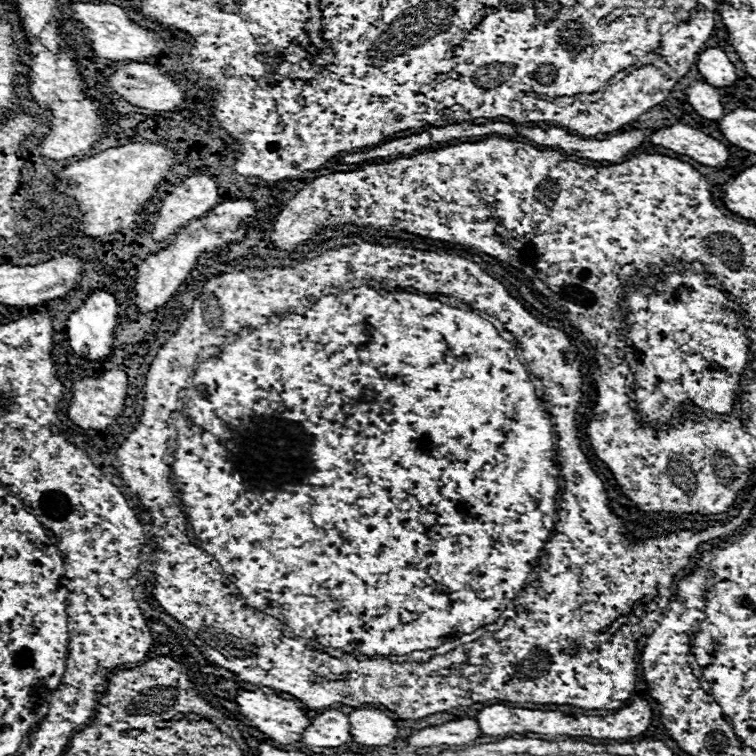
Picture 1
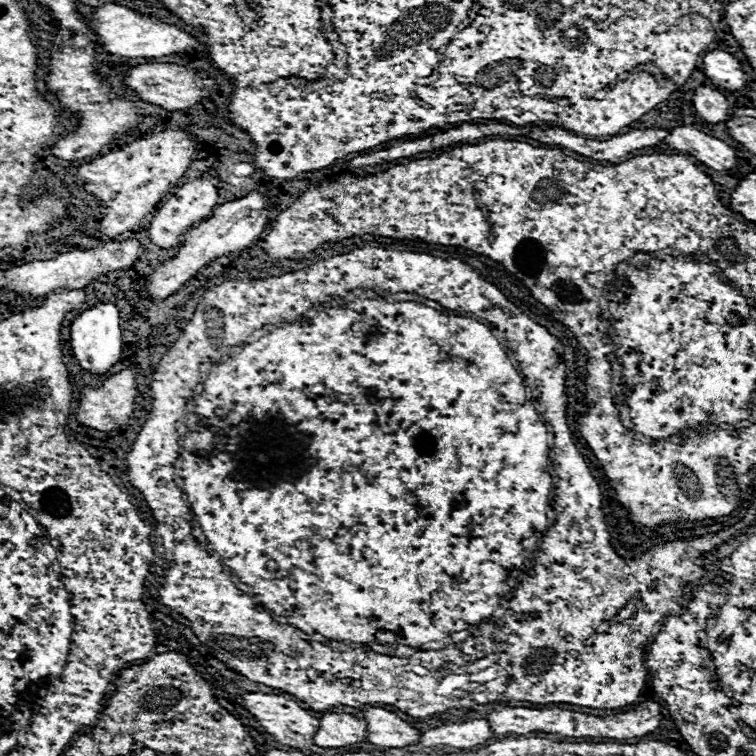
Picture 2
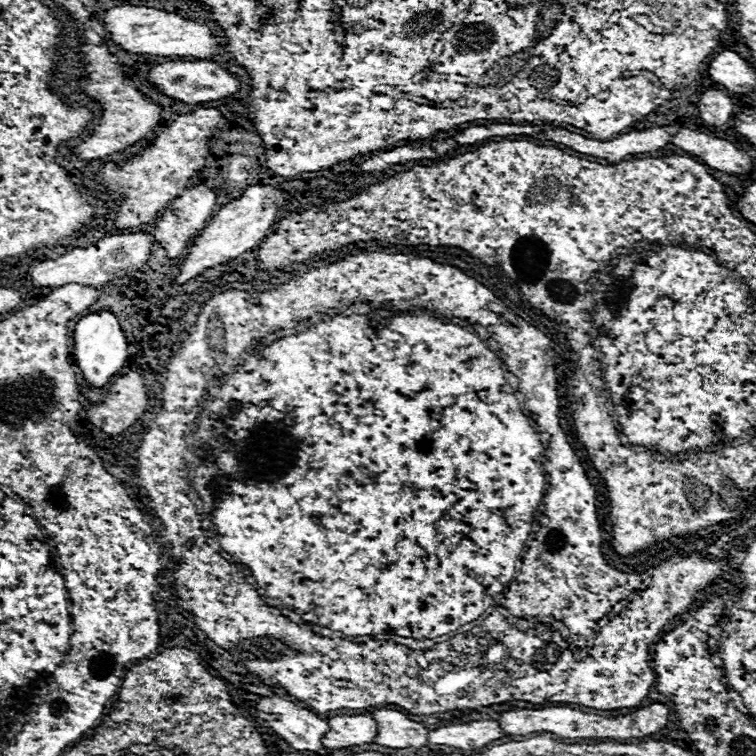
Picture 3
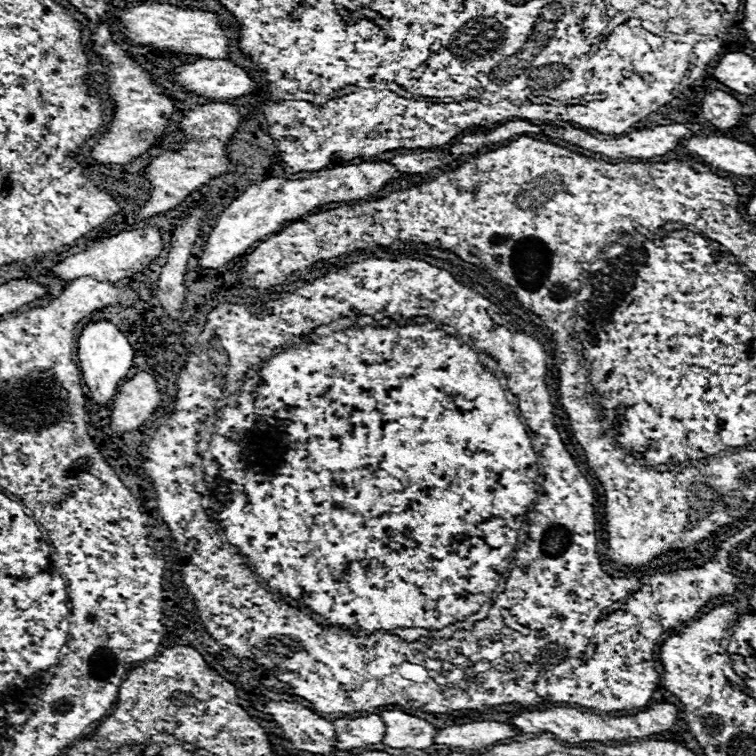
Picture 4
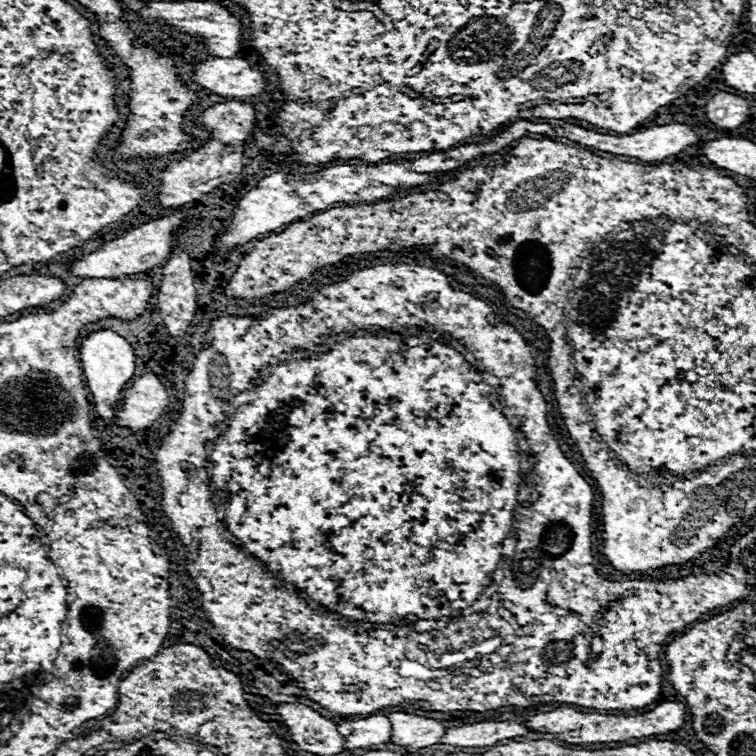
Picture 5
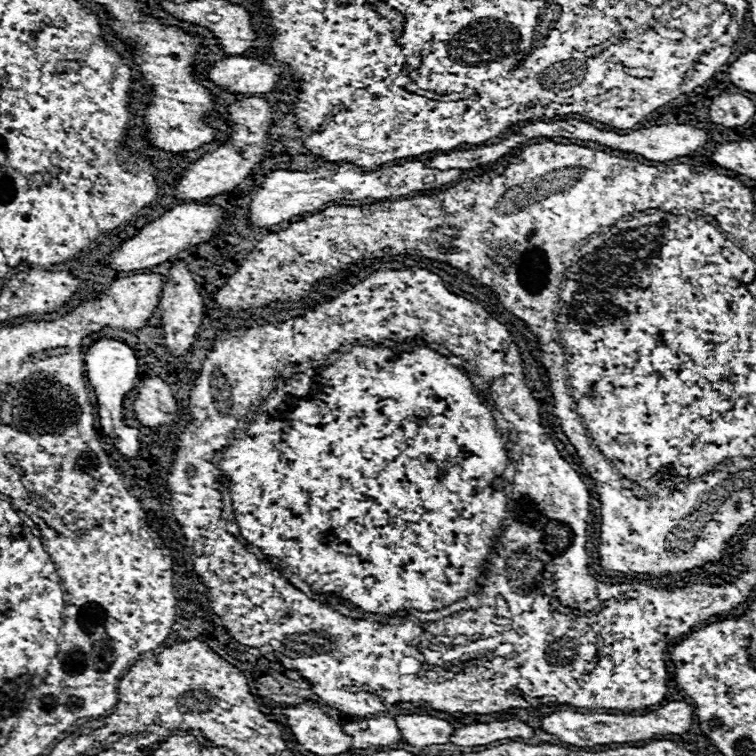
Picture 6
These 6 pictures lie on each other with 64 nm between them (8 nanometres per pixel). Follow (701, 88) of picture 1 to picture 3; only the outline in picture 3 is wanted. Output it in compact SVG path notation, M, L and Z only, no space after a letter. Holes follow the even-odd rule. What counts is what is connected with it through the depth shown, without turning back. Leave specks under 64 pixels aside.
M706 90L698 100L700 116L716 128L726 126L734 120L734 102L730 96L726 96L722 90Z

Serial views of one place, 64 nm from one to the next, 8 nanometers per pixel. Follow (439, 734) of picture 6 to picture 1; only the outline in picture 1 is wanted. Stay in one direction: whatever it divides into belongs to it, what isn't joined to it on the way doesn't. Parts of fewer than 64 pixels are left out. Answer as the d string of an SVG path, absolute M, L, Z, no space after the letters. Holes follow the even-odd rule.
M354 710L348 714L352 722L352 738L364 746L388 746L400 740L400 728L396 720L386 716L382 710Z

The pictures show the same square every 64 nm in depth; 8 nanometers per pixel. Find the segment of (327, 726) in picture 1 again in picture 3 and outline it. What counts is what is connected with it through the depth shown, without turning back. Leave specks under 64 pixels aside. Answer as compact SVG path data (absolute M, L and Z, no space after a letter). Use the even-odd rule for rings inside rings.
M370 714L364 716L334 716L328 720L330 732L324 736L324 746L330 750L342 750L350 746L362 746L374 742L378 724Z

